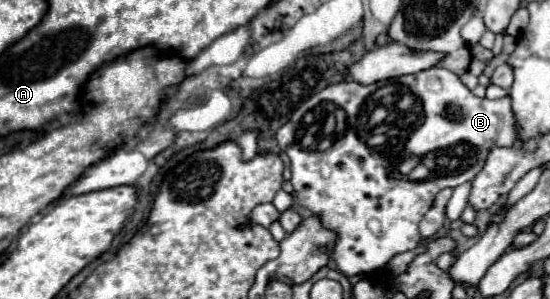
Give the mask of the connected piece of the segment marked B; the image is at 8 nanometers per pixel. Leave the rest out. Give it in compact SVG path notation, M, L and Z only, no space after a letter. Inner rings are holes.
M426 69L414 75L402 75L398 79L386 79L374 85L360 85L352 81L336 83L302 103L288 123L276 133L278 145L290 159L291 179L295 197L314 215L322 217L322 223L340 235L334 247L334 263L344 275L372 273L388 265L388 261L404 251L410 251L422 239L418 223L432 207L434 197L446 187L458 187L464 181L472 181L480 167L484 167L486 155L492 147L510 147L516 141L516 119L512 113L510 97L490 101L476 97L458 75L448 69ZM378 107L392 107L390 115L382 123L372 123L372 113ZM392 145L400 145L400 155L424 157L438 151L436 173L448 173L434 179L410 181L406 177L392 177Z

